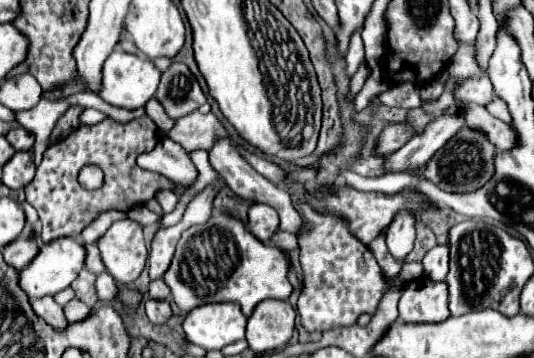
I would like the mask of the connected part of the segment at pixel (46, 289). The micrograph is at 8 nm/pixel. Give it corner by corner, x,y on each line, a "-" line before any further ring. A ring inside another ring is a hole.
61,237
57,241
43,243
39,247
39,253
35,255
35,259
25,269
21,269
19,285
25,291
25,295
29,297
29,301
41,299
45,295
55,295
55,293
67,289
77,279
79,271
83,269
83,261
85,261
85,249
79,241
75,241
71,237

